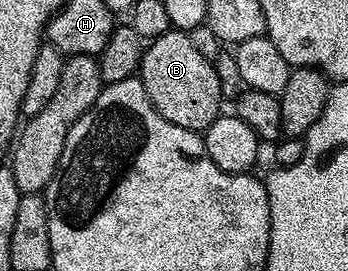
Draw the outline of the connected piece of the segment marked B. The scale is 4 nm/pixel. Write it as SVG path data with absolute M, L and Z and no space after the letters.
M172 29L150 40L144 46L137 77L143 82L153 109L157 109L165 121L181 125L181 129L202 133L221 114L219 106L224 106L225 100L214 62L197 53L197 48L189 42L185 31Z

